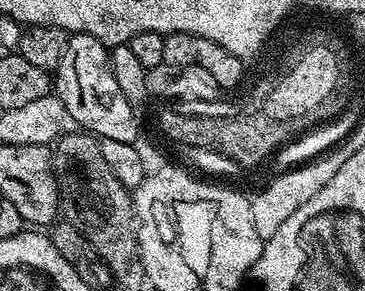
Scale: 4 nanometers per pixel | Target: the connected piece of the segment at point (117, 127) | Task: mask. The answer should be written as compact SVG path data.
M74 33L69 36L66 55L54 70L54 93L64 104L64 112L77 121L81 130L100 139L118 139L118 143L133 143L142 133L136 122L137 110L122 95L118 79L114 79L110 64L110 49L94 35Z

